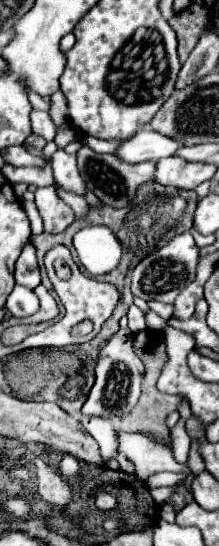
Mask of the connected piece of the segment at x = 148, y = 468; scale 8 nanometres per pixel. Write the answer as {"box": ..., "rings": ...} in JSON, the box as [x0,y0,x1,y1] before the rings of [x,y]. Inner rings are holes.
{"box":[119,432,191,480],"rings":[[[119,432],[119,451],[125,454],[129,460],[133,460],[135,468],[137,468],[137,478],[145,480],[147,476],[161,472],[161,470],[169,470],[169,472],[177,472],[177,474],[191,474],[191,470],[185,464],[175,462],[171,450],[147,436],[139,436],[139,440],[135,440],[135,434],[125,434]]]}

